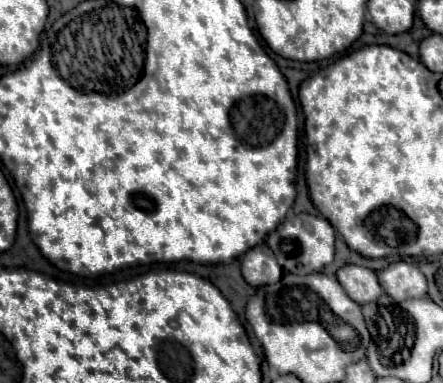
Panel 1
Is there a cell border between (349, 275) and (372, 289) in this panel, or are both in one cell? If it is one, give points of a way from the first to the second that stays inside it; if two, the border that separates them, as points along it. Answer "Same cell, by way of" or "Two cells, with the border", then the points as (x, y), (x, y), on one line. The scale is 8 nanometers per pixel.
Same cell, by way of (368, 279)

